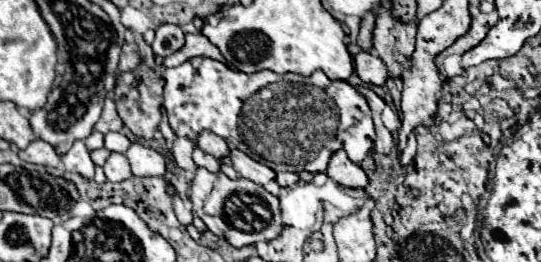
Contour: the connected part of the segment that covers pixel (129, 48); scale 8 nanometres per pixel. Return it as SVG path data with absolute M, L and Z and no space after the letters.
M124 43L122 45L122 55L120 55L120 65L118 65L118 71L132 71L136 67L142 65L142 57L138 53L138 47L136 43Z

